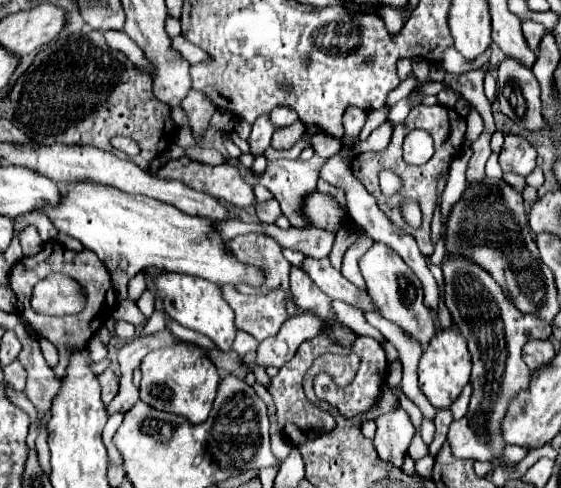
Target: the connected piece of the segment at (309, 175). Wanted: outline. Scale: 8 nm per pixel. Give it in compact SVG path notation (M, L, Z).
M313 155L309 161L301 161L301 159L279 159L279 161L275 161L275 165L267 165L265 175L257 176L252 172L248 172L238 160L232 161L232 165L237 167L240 175L247 184L257 185L257 183L261 183L269 191L271 189L275 191L273 197L279 201L283 215L289 219L291 227L297 227L297 229L307 229L309 227L307 217L303 217L303 201L305 201L307 195L311 195L311 191L315 191L315 185L317 185L317 179L319 179L319 169L321 169L323 163L325 163L325 159L321 159L317 155Z

